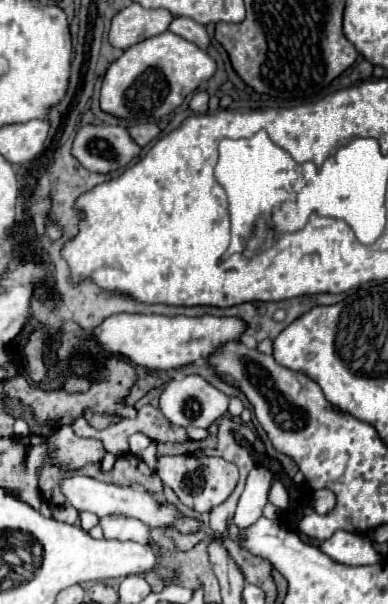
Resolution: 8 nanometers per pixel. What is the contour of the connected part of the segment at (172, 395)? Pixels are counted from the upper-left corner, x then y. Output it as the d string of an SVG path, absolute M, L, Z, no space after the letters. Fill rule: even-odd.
M189 374L179 380L171 380L165 384L163 394L159 398L159 408L167 416L171 424L177 426L195 426L195 428L209 428L217 418L221 418L227 412L229 406L229 396L225 396L221 390L211 386L205 378L197 374Z

